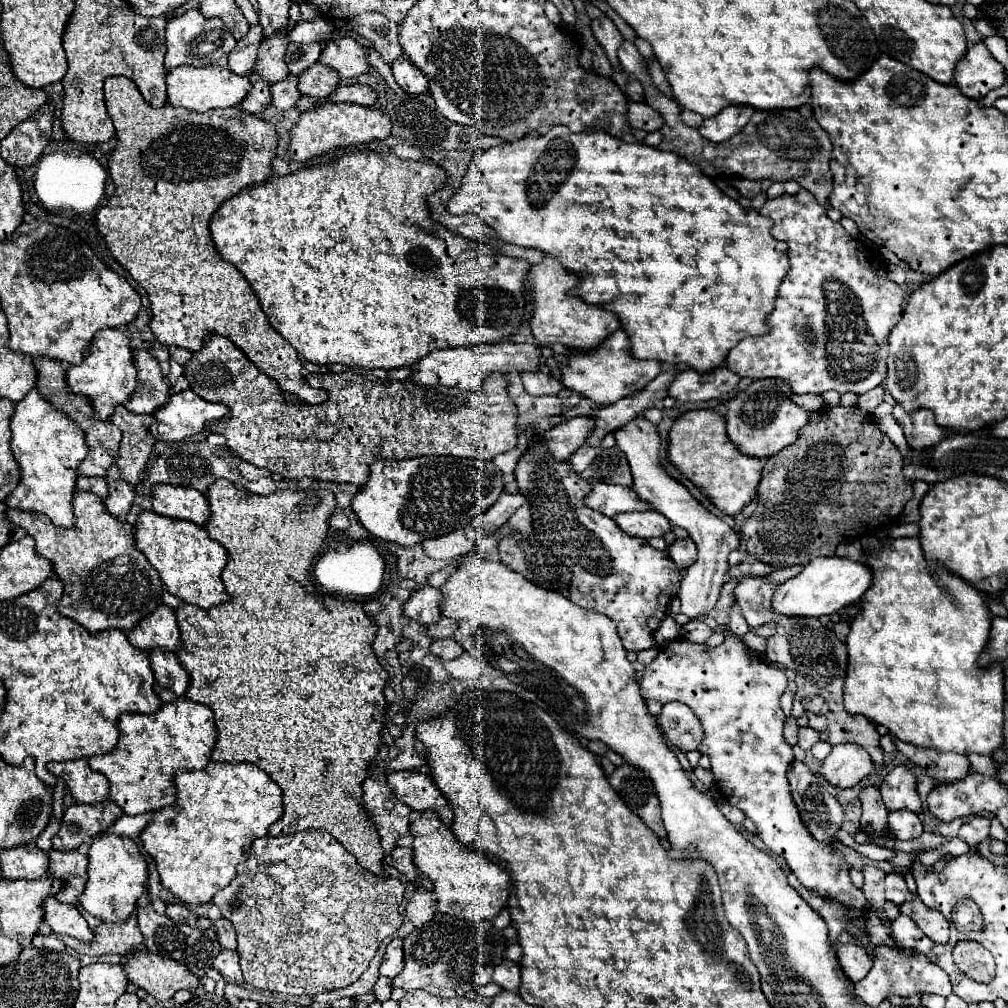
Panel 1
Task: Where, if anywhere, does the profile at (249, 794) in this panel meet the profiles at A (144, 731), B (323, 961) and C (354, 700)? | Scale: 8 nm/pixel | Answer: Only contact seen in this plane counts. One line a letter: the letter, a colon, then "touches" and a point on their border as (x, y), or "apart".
A: touches (174, 784)
B: touches (236, 866)
C: touches (267, 776)

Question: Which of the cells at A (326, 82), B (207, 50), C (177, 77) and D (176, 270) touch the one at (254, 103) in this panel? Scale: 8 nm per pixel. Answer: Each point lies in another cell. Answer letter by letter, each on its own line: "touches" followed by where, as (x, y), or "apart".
A: apart
B: apart
C: touches (245, 94)
D: touches (247, 113)

